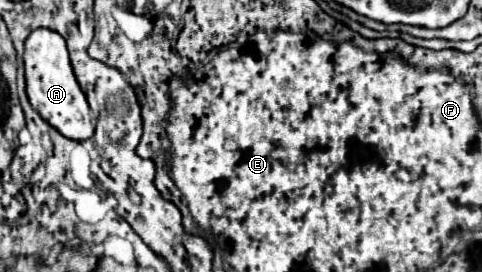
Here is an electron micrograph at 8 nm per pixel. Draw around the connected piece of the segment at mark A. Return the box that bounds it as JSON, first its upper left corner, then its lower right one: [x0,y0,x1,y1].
[25,30,95,140]

